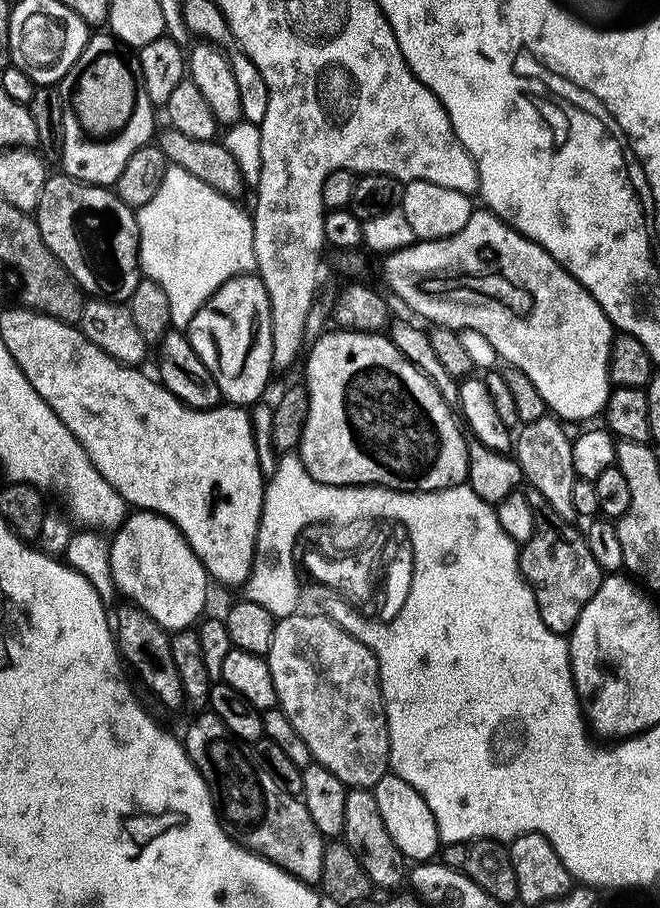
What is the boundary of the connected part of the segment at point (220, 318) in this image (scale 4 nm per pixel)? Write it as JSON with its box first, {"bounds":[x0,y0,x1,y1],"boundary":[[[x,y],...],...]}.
{"bounds":[186,275,274,406],"boundary":[[[259,275],[230,278],[209,297],[189,322],[186,335],[190,346],[214,374],[221,397],[232,406],[252,406],[264,396],[268,379],[274,375],[272,355],[274,338],[270,336],[270,298]]]}

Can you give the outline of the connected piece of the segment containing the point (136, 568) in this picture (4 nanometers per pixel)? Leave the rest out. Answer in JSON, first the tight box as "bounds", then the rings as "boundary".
{"bounds":[109,510,210,631],"boundary":[[[143,510],[129,513],[111,535],[109,560],[117,591],[143,609],[157,627],[185,631],[204,614],[210,577],[176,524],[164,516]]]}

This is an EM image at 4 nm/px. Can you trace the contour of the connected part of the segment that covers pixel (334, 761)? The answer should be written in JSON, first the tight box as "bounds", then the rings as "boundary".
{"bounds":[266,614,390,789],"boundary":[[[303,614],[282,616],[276,621],[274,643],[270,645],[266,659],[270,666],[270,678],[274,678],[276,703],[284,711],[286,718],[290,718],[290,723],[293,724],[294,730],[298,730],[298,735],[301,736],[302,742],[306,742],[306,746],[310,746],[310,754],[315,763],[326,766],[326,770],[330,770],[330,774],[338,774],[340,781],[348,788],[373,789],[383,776],[389,775],[390,738],[388,737],[388,711],[384,709],[378,662],[373,652],[357,636],[351,636],[342,625],[334,623],[326,614],[320,614],[320,616],[303,616]]]}

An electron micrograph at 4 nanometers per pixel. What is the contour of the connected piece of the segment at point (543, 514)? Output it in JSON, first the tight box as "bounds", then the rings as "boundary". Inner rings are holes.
{"bounds":[519,492,606,634],"boundary":[[[537,492],[531,493],[530,506],[539,515],[530,542],[519,545],[520,572],[536,593],[542,622],[546,622],[551,632],[568,634],[578,622],[582,610],[586,610],[586,602],[598,594],[598,586],[606,574],[598,562],[594,562],[594,554],[590,554],[590,546],[584,541],[584,532],[576,529],[575,523],[549,511],[546,498]]]}

